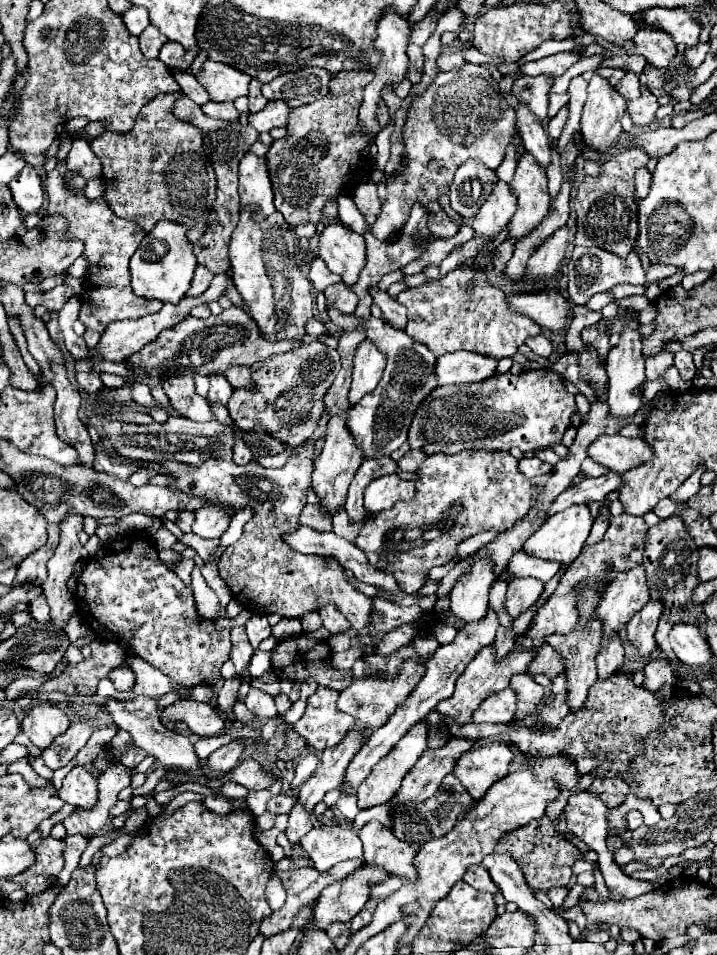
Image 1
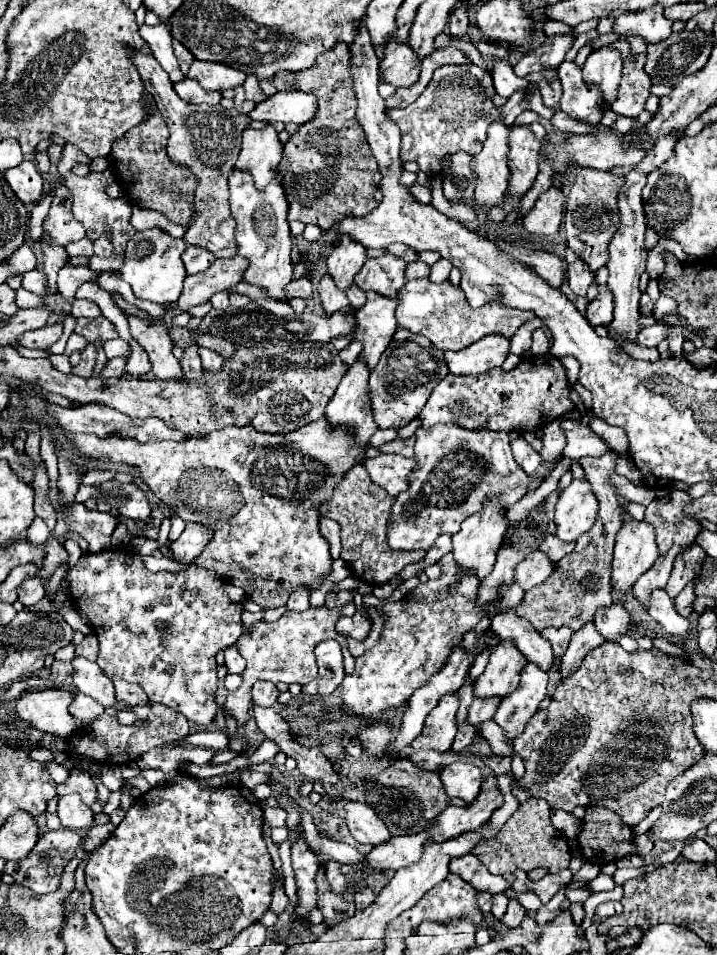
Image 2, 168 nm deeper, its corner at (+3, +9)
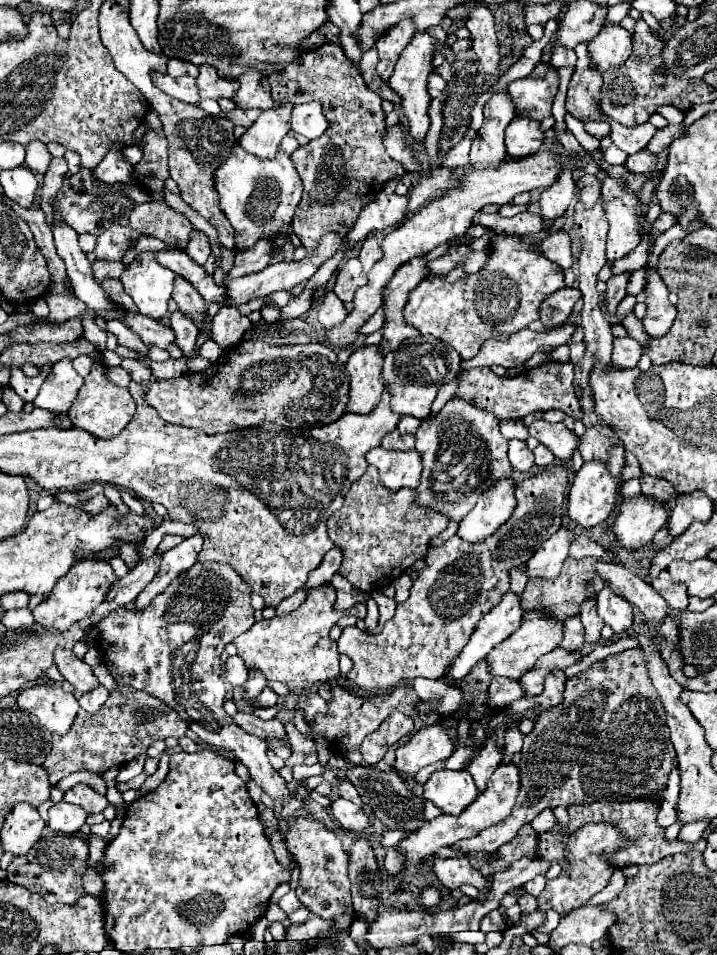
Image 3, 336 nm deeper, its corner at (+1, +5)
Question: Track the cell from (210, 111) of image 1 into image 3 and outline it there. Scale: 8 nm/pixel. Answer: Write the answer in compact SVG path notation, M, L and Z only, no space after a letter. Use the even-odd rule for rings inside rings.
M157 71L151 73L153 75L153 81L155 85L165 91L167 95L183 101L183 103L199 103L199 91L197 91L197 85L195 85L195 79L193 77L171 77L171 75L161 75Z

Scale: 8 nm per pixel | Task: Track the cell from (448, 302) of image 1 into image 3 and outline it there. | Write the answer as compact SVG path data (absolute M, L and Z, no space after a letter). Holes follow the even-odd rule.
M499 233L489 243L489 259L481 271L475 275L465 275L457 279L455 283L449 283L445 275L429 275L423 285L419 285L415 291L411 291L409 301L405 305L405 321L413 325L421 335L433 335L441 339L443 343L451 345L461 359L471 359L479 353L481 345L489 339L507 339L513 333L525 329L531 321L539 317L539 305L543 299L547 299L551 293L565 287L563 281L563 269L543 257L539 251L535 251L537 243L529 243L523 239L523 235L509 235Z

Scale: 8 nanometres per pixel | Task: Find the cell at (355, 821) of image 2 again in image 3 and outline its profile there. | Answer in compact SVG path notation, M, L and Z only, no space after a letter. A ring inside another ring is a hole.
M337 797L331 801L331 813L345 831L357 833L357 831L369 827L369 819L363 813L363 809L359 809L355 803L351 803L343 797Z

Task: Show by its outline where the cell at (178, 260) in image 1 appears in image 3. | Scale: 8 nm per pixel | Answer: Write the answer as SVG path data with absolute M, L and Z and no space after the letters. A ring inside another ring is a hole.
M139 253L135 261L121 275L127 295L137 305L137 311L161 319L167 315L167 301L171 299L175 273L155 261L155 253Z

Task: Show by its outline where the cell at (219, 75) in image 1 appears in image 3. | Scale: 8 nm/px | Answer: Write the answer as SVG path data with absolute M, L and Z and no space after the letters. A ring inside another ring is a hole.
M201 65L199 67L199 77L197 77L197 87L201 99L231 99L235 91L239 89L239 83L235 79L223 79L215 73L211 65Z

